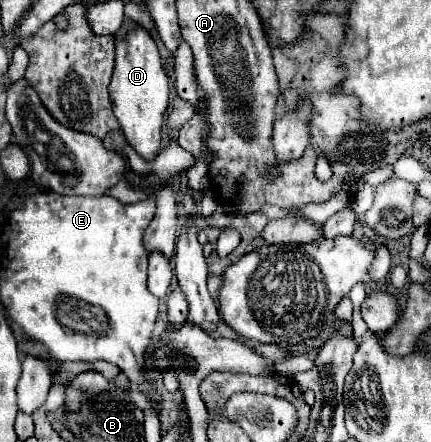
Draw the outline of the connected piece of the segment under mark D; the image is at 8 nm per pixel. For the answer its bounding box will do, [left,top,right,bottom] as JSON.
[110,27,168,161]

